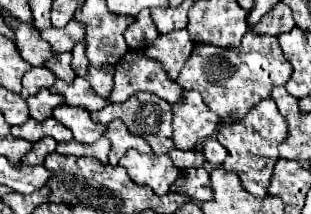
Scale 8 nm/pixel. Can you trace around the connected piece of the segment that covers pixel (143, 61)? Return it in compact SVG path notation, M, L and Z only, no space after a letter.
M130 50L114 68L116 74L114 90L108 98L110 102L124 102L142 90L152 92L170 104L180 102L184 96L184 88L164 74L164 68L156 62L156 58L144 56L144 50Z

